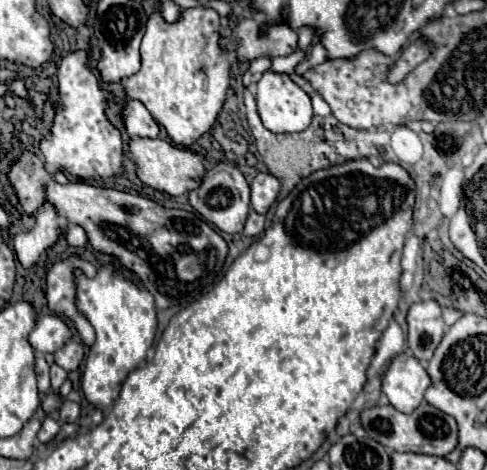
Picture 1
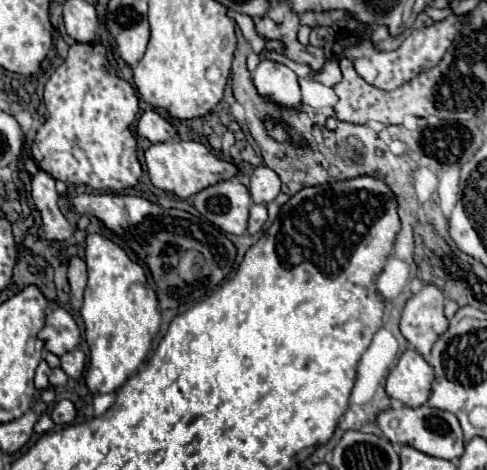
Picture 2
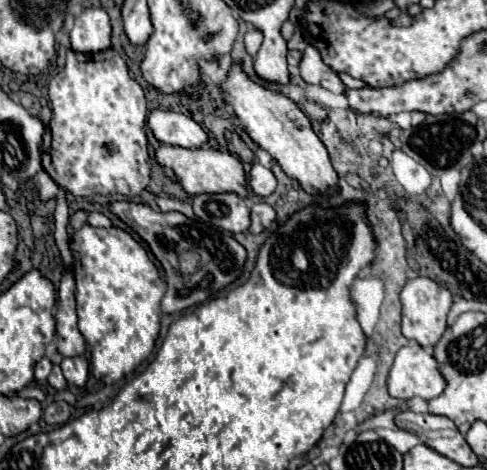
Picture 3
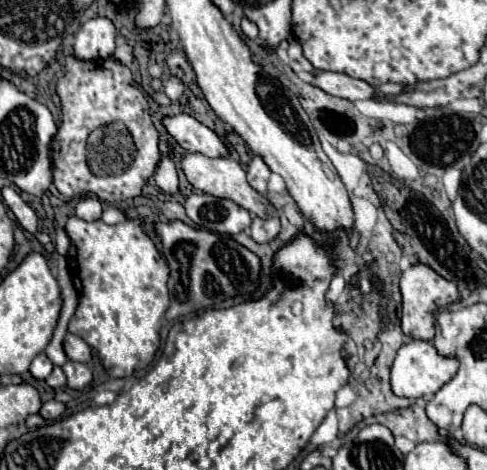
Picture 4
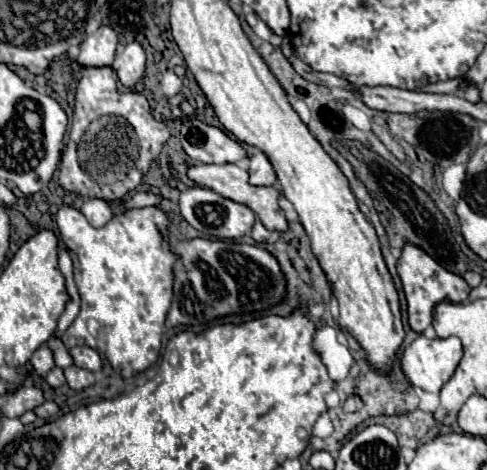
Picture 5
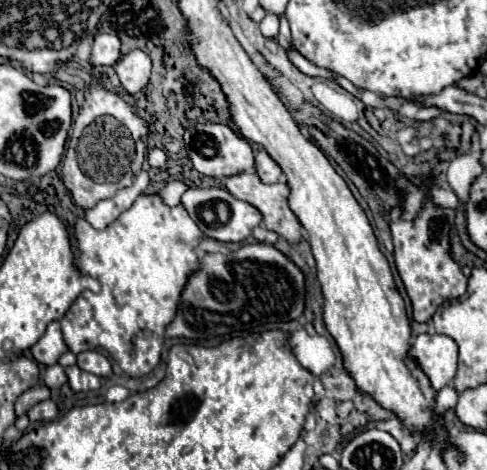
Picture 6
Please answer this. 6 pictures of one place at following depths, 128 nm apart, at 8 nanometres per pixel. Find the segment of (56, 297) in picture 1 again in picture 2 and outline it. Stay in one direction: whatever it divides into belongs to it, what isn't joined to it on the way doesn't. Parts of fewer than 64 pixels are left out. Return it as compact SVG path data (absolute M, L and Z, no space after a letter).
M76 256L70 258L70 266L68 266L68 282L70 282L70 290L72 290L70 306L76 314L82 308L82 294L84 294L84 288L86 288L86 280L88 280L86 262L82 258L76 258Z

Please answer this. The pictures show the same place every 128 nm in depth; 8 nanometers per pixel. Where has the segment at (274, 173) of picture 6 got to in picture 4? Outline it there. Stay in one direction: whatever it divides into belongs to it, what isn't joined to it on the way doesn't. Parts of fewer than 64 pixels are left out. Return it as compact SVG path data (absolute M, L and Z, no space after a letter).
M254 156L252 162L248 164L248 184L254 190L258 190L260 194L266 194L268 178L270 178L270 168L266 166L266 162L260 156Z

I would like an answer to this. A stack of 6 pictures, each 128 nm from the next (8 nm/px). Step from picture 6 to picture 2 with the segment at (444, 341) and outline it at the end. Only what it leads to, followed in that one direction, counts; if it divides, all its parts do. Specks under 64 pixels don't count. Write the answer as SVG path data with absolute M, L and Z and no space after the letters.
M408 348L386 378L386 394L410 408L418 408L428 400L432 380L432 366L416 350Z

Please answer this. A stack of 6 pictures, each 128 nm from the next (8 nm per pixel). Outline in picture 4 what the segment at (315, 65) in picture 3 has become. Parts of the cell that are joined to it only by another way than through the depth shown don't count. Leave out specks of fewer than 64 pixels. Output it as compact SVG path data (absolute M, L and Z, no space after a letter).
M314 70L314 80L312 84L318 86L320 90L338 96L338 98L346 98L346 100L370 100L376 96L374 88L370 84L366 84L364 80L356 80L350 76L344 76L340 72L324 72L324 70Z

